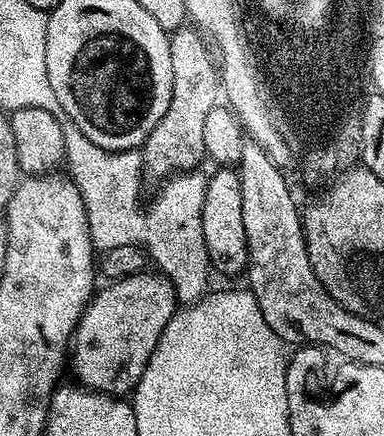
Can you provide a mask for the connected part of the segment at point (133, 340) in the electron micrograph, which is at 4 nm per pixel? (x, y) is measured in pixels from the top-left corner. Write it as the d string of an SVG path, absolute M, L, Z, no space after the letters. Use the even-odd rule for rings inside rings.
M150 269L105 285L103 291L102 288L95 290L78 319L68 363L74 366L74 375L78 378L75 380L81 386L122 397L133 392L140 381L148 357L152 357L152 349L156 349L156 341L160 341L160 333L164 333L174 315L176 296L170 280Z

